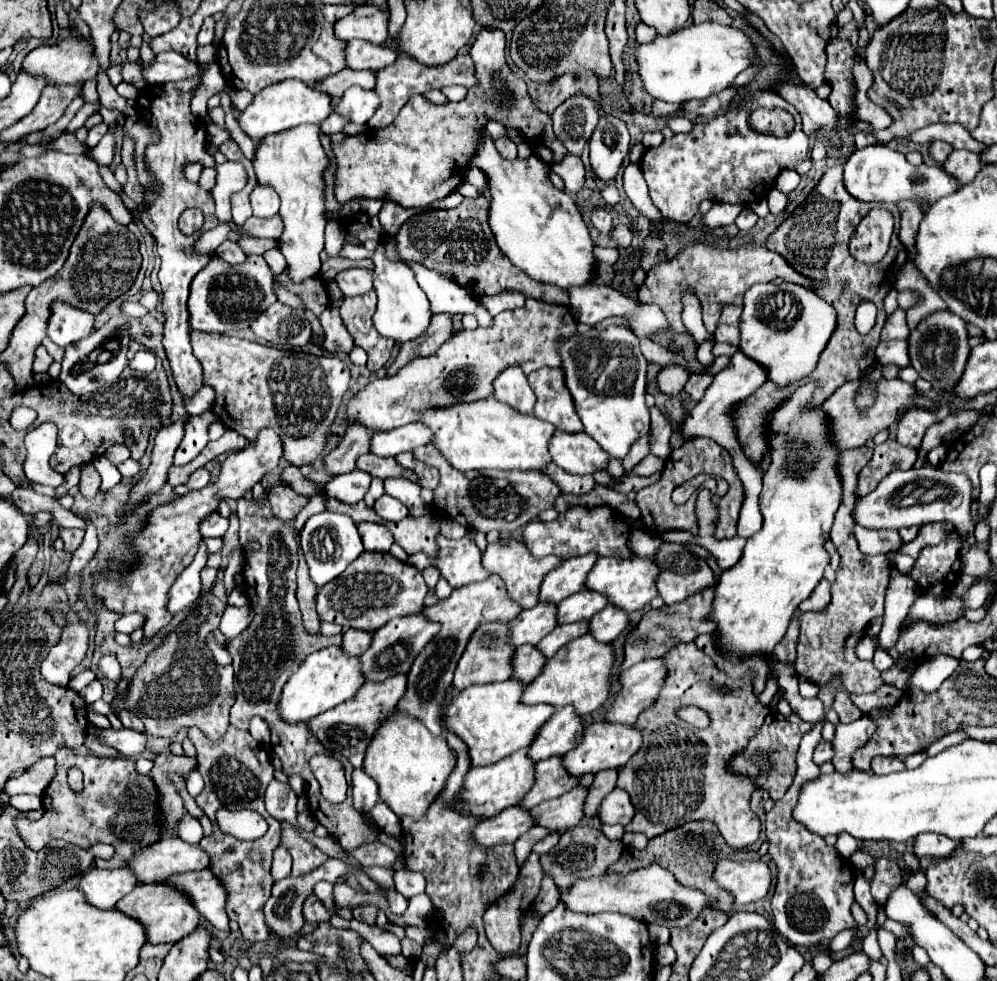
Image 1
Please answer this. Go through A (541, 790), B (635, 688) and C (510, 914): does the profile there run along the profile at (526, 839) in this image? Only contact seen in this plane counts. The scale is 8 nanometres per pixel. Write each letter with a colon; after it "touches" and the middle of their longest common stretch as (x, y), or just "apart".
A: apart
B: apart
C: touches (526, 857)

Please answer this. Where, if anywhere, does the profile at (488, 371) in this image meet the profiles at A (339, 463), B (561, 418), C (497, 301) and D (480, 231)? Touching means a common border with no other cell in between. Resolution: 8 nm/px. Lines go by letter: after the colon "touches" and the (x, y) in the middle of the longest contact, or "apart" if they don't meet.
A: touches (363, 425)
B: touches (545, 366)
C: touches (511, 308)
D: touches (547, 301)

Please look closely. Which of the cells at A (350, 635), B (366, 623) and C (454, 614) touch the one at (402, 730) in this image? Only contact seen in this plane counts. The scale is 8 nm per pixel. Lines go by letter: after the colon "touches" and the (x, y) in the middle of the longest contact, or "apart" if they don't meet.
A: apart
B: apart
C: touches (420, 722)

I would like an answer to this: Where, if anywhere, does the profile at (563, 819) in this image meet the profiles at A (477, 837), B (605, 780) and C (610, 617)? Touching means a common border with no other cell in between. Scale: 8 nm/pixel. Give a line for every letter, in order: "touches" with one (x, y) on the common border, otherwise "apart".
A: touches (530, 818)
B: touches (583, 804)
C: apart

